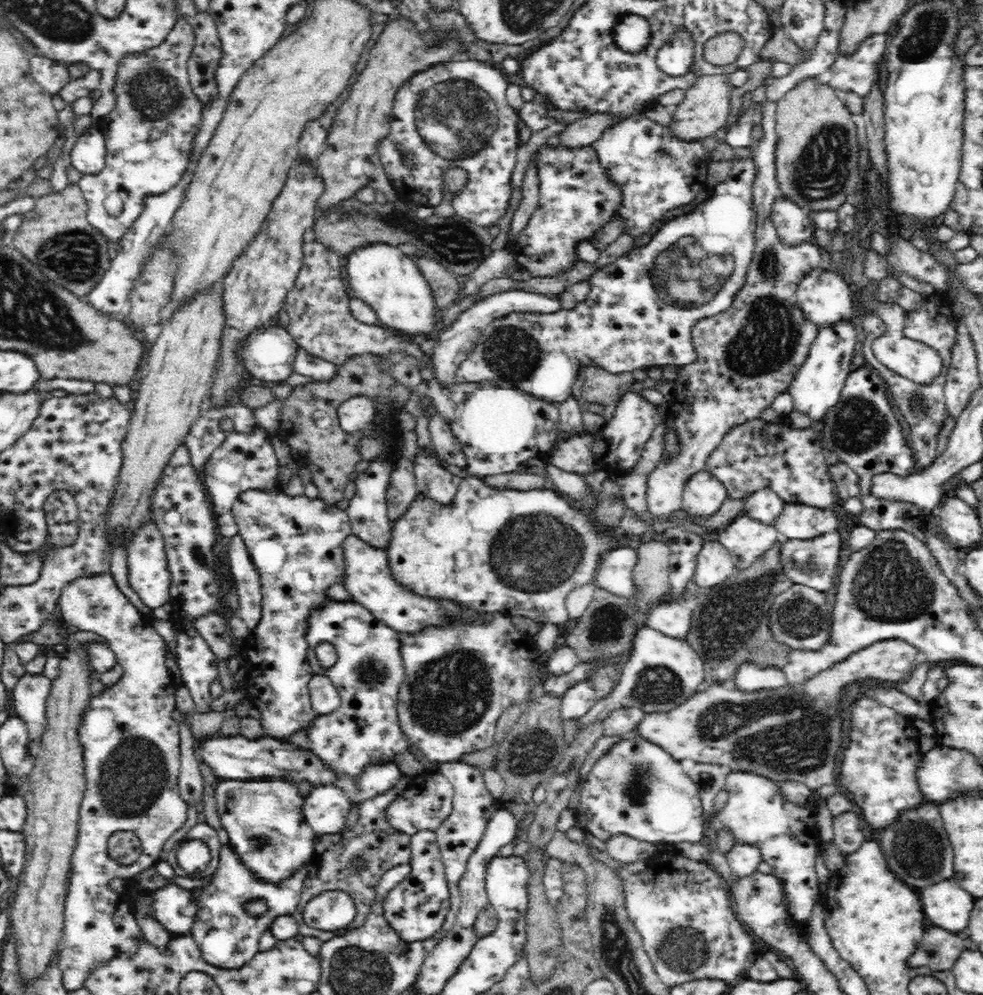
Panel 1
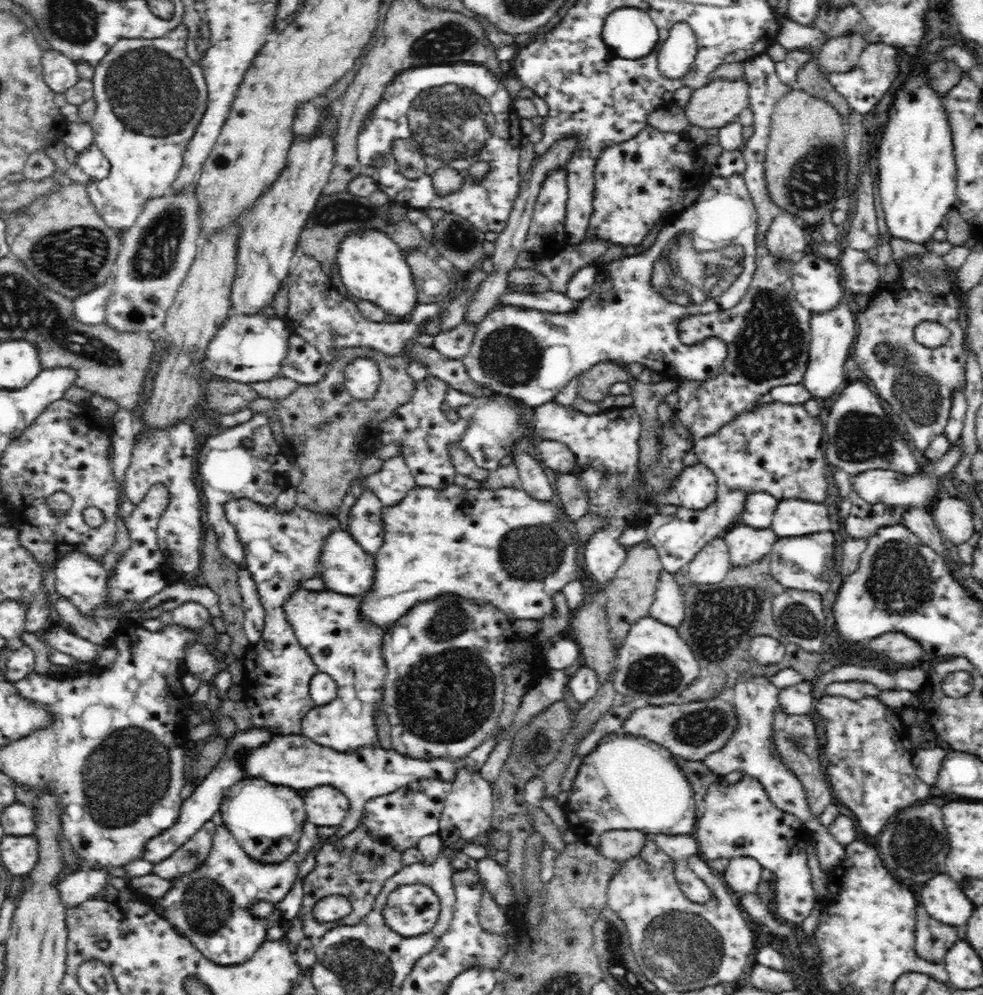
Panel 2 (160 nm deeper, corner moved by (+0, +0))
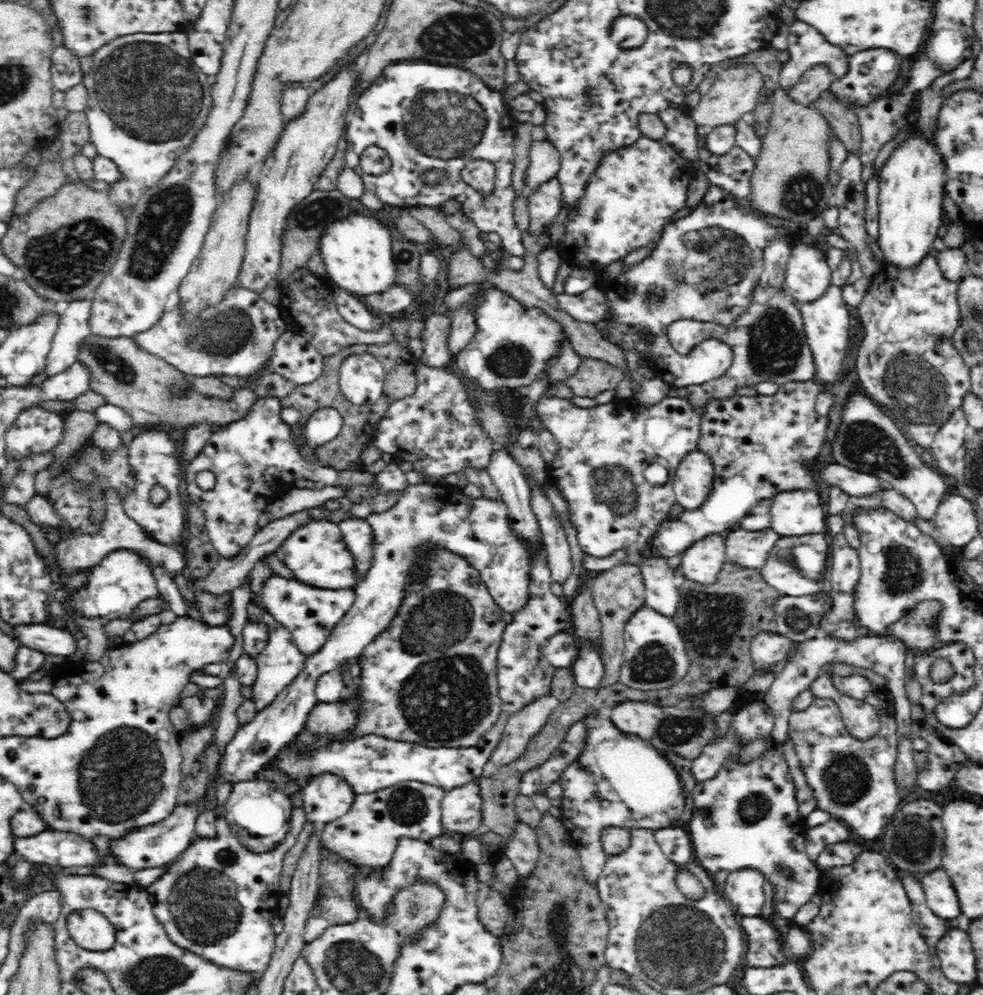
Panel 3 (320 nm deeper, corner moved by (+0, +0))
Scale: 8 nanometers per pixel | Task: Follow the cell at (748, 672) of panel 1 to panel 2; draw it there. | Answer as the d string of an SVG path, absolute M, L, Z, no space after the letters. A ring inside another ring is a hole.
M754 673L740 675L732 687L735 692L734 707L739 712L741 724L737 734L723 750L710 754L709 758L706 758L704 762L707 768L712 769L722 778L732 772L742 772L744 775L756 778L778 810L797 816L803 825L813 832L822 872L830 873L846 858L846 847L838 844L834 835L830 833L828 825L824 825L820 817L812 814L803 782L782 765L780 757L772 747L772 720L779 706L778 696L781 689L772 683L770 676Z

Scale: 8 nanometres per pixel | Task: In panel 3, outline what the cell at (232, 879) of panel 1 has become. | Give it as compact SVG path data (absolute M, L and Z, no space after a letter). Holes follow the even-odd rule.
M302 806L294 808L286 840L280 846L276 846L274 851L265 854L250 853L239 840L236 840L234 831L224 817L216 817L215 820L216 832L213 836L195 837L179 860L170 864L171 870L144 890L153 901L156 918L164 924L168 937L174 943L186 947L186 950L194 951L218 966L264 972L275 949L277 934L274 934L272 922L281 917L279 902L283 896L280 892L282 862L286 852L296 844L304 824L309 820Z

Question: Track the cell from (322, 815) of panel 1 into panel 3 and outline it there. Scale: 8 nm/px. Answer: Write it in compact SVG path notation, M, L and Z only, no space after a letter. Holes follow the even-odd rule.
M333 774L322 775L306 783L301 791L306 818L320 828L344 816L356 798L350 787L338 777Z

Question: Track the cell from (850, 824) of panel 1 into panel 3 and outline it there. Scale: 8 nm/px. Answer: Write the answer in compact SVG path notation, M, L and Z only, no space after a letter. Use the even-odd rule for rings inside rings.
M836 818L818 826L808 827L805 834L805 850L808 859L815 862L828 845L850 840L852 838L850 832L849 826Z

